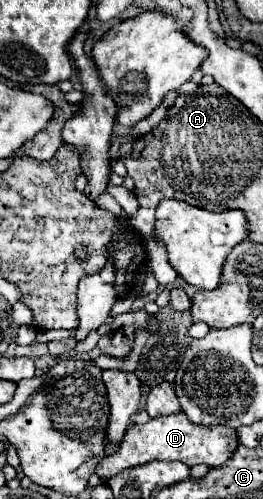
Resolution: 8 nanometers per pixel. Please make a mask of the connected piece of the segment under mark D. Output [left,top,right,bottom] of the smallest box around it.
[96,413,238,483]

